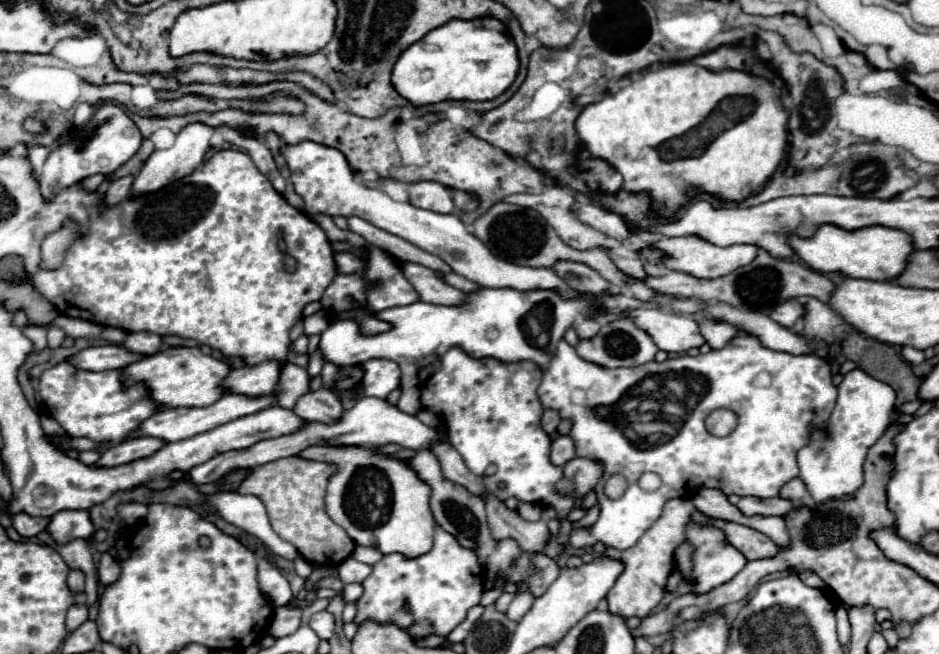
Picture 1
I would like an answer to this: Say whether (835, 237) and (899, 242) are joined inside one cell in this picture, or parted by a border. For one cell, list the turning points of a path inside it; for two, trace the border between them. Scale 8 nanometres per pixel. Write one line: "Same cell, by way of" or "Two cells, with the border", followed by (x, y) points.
Same cell, by way of (893, 245)

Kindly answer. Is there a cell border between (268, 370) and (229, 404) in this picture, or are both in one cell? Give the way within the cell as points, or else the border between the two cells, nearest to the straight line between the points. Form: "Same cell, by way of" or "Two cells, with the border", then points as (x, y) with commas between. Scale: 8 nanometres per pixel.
Two cells, with the border (229, 392), (241, 393), (245, 396), (260, 396), (274, 391)

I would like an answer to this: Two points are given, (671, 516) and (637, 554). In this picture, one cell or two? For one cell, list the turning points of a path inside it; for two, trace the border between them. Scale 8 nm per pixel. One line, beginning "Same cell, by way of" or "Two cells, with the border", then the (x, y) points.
Same cell, by way of (662, 530), (651, 556)

